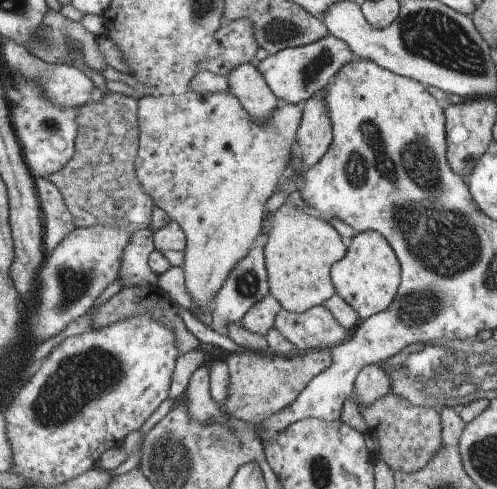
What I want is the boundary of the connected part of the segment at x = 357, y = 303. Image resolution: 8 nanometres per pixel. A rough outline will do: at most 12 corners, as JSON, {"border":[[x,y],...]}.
{"border":[[378,232],[349,241],[333,266],[336,295],[363,320],[391,304],[400,283]]}

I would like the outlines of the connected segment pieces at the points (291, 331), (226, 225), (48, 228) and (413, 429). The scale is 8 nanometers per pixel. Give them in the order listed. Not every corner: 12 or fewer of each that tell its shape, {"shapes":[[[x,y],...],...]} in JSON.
{"shapes":[[[323,305],[283,308],[275,326],[298,353],[351,338]],[[139,97],[145,190],[213,313],[257,246],[301,106]],[[37,177],[50,255],[75,229],[61,189]],[[389,392],[355,404],[392,471],[419,470],[440,448],[440,418]]]}

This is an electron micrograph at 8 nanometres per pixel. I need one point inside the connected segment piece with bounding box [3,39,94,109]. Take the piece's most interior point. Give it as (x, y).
(67, 86)

